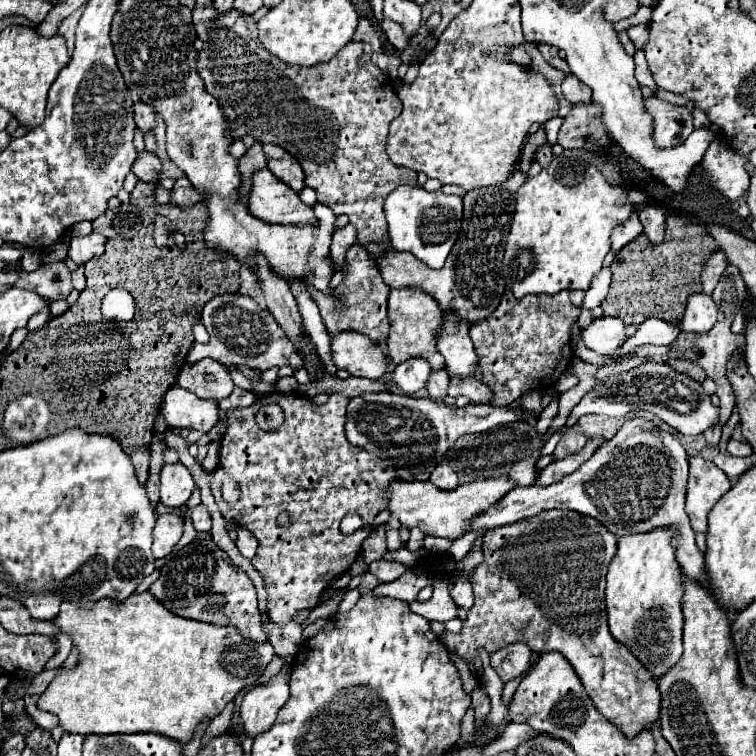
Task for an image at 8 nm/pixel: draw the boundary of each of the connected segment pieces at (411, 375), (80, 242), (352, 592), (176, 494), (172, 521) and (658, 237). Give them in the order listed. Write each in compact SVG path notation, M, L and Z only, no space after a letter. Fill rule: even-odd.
M407 359L405 363L397 365L397 369L391 373L391 383L395 383L405 395L413 395L415 391L425 387L429 371L431 365L427 359Z
M91 233L87 237L73 237L69 247L69 257L77 265L83 265L95 257L101 257L105 253L105 243L107 243L107 237L99 233Z
M349 589L349 591L345 593L345 597L343 597L343 601L341 601L341 605L339 605L337 613L343 613L343 611L353 609L353 605L357 603L357 599L359 599L359 597L361 597L361 593L359 593L357 589Z
M181 463L165 465L161 471L161 503L165 507L181 507L193 491L193 477Z
M159 515L153 529L153 557L167 557L183 535L183 519L177 515Z
M649 205L639 211L639 219L643 223L643 233L649 237L653 245L659 245L665 237L665 211L661 207Z

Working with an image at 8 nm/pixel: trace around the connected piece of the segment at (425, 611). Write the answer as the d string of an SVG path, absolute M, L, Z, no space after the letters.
M435 577L433 579L433 587L435 587L433 597L425 603L421 603L421 601L411 603L413 613L425 617L427 621L441 621L441 623L447 623L449 619L457 619L459 611L457 611L457 605L455 605L453 597L449 595L447 583L449 583L449 579Z

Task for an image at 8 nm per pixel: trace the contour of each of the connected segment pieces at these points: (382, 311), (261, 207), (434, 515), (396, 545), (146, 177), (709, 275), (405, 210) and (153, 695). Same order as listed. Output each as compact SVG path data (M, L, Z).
M353 245L347 253L349 257L349 265L345 269L345 279L343 283L337 287L337 297L341 297L341 301L345 301L345 309L337 309L333 297L325 297L323 293L309 293L313 297L313 301L319 305L323 323L329 331L329 335L337 335L341 331L357 331L367 335L371 341L383 341L389 333L389 321L387 321L387 295L389 295L389 287L383 283L379 269L375 267L373 257L361 247L361 245Z
M261 169L253 177L253 191L249 197L249 209L255 217L267 223L281 225L317 225L317 217L299 195L279 181L269 169Z
M509 475L465 483L453 491L441 491L429 481L393 481L389 487L391 491L389 509L391 515L395 515L403 527L409 529L417 527L425 535L435 535L435 537L445 537L449 541L455 541L457 537L469 531L469 523L473 517L481 515L485 509L495 505L511 489L515 489L515 481Z
M386 523L384 524L386 528L386 538L387 538L387 549L388 551L396 551L397 549L403 548L403 544L400 541L399 530L390 528Z
M143 151L135 165L133 165L133 173L137 175L139 181L143 183L159 183L159 173L161 173L161 161L157 155L149 153L149 151Z
M717 251L713 253L713 257L709 257L705 269L703 269L703 275L701 275L701 281L703 281L703 293L711 295L715 285L719 283L721 275L725 273L725 267L729 265L727 261L727 255L723 251Z
M397 187L385 199L385 217L389 223L389 239L397 251L409 251L431 269L441 269L451 247L457 241L463 217L463 199L441 191L425 191L423 187Z
M149 591L145 593L133 593L131 597L127 597L123 601L123 605L117 605L115 601L95 601L89 605L73 605L73 603L63 603L61 605L61 613L59 617L53 621L63 633L71 633L73 635L73 643L79 647L79 665L71 671L61 671L51 685L47 687L47 691L39 697L39 709L49 711L53 715L59 717L61 727L67 733L77 733L77 735L111 735L111 733L159 733L165 735L169 739L179 741L181 745L187 745L193 739L193 733L197 729L197 725L205 719L213 719L217 717L227 703L231 703L235 699L235 695L243 689L253 685L259 675L265 671L265 667L271 663L271 659L275 657L273 653L273 645L269 641L265 643L255 643L251 639L245 639L233 625L211 625L211 623L201 623L201 621L189 621L183 617L173 617L173 613L169 613L161 603L157 603L153 599L153 595Z

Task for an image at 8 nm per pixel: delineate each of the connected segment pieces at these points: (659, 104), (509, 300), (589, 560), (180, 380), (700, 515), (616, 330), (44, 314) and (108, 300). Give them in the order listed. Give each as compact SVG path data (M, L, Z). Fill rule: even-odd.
M651 97L647 99L647 111L655 119L655 131L653 139L661 147L675 147L681 145L693 127L693 115L687 107L679 107L673 103L667 103L663 99Z
M569 291L557 295L535 295L513 301L513 293L505 293L499 307L489 319L475 321L469 329L473 339L483 383L493 391L491 405L511 405L527 391L545 391L557 385L557 379L573 361L571 323L579 317L579 307L569 301Z
M553 509L519 523L489 529L483 537L485 561L473 573L475 605L463 621L459 635L447 633L441 637L447 649L455 649L465 661L479 657L479 647L493 653L509 643L525 643L535 653L559 651L577 671L585 691L593 699L597 711L617 725L625 737L633 739L641 731L651 729L659 719L661 693L651 671L647 671L633 653L617 643L607 629L605 611L605 575L607 567L617 553L617 537L609 533L599 521L581 517L573 511Z
M201 359L195 365L185 365L177 375L175 385L195 393L201 399L221 401L235 389L229 371L215 359Z
M689 457L689 487L687 487L687 515L693 531L707 531L707 515L713 505L729 491L729 477L703 457Z
M599 317L581 331L581 339L587 349L613 357L619 353L619 347L625 343L625 325L621 319Z
M45 307L45 309L41 309L41 311L37 311L31 319L29 319L29 331L33 331L33 329L37 329L37 327L41 327L47 319L51 319L51 311Z
M113 289L103 299L103 315L105 319L131 321L135 315L135 301L125 289Z

